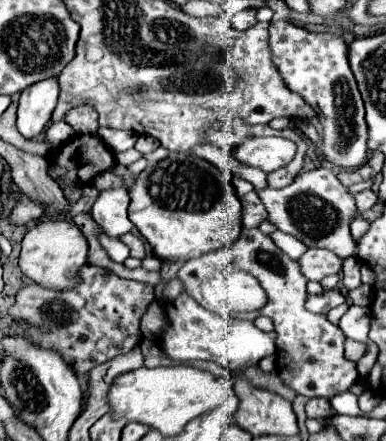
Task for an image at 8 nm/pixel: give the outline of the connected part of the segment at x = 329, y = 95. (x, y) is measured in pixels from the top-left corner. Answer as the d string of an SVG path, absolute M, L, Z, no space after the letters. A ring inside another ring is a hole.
M288 20L270 22L270 54L276 70L280 72L286 86L300 94L318 114L318 120L324 126L324 140L322 140L322 154L334 162L336 166L344 170L354 170L362 166L368 160L368 148L366 148L366 120L364 120L364 104L356 86L356 78L348 64L348 42L334 32L310 32L302 26L296 26Z

